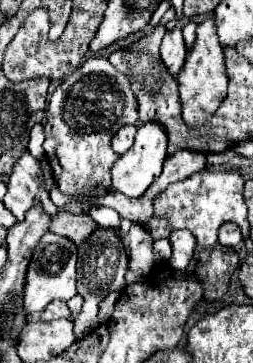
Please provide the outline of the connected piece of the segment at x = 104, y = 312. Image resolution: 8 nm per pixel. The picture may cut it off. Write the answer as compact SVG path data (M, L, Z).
M113 291L109 293L101 303L99 303L99 323L107 323L113 315L113 307L115 307L115 301L119 299L119 293Z

